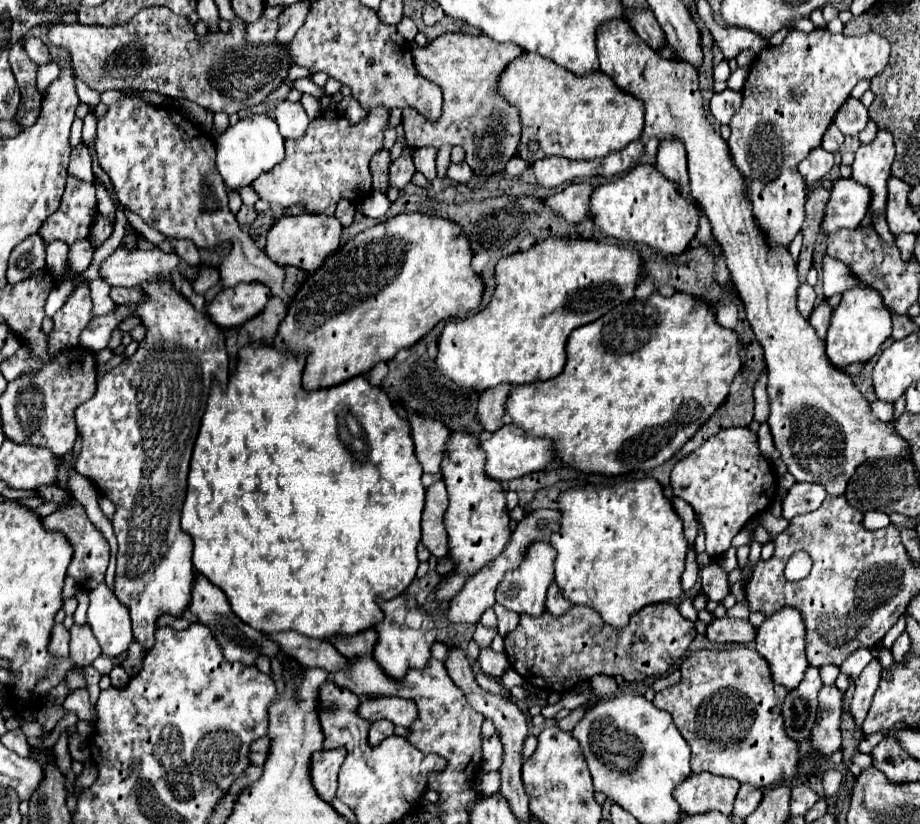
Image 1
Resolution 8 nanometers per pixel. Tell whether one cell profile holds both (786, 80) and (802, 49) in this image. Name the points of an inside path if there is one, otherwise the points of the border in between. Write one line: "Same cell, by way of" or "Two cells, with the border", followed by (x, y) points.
Same cell, by way of (795, 80)

